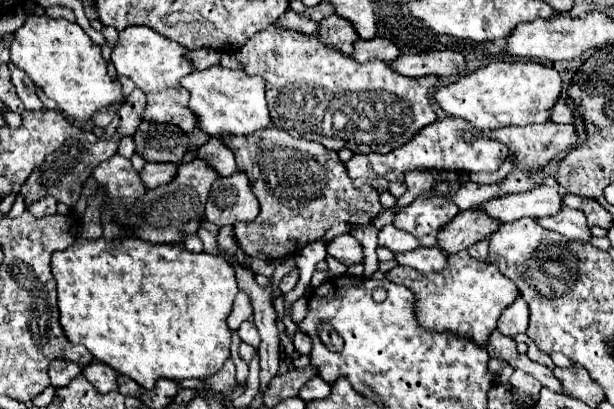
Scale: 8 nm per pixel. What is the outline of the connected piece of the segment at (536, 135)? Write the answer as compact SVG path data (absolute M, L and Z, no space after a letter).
M556 122L498 128L498 130L490 130L490 134L486 134L486 136L494 136L496 140L504 142L512 152L516 152L516 166L524 168L524 170L542 168L552 158L556 158L558 154L566 154L568 150L572 150L580 142L580 136L578 136L574 124L556 124Z

